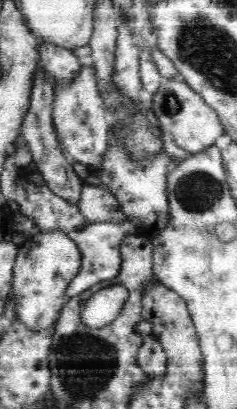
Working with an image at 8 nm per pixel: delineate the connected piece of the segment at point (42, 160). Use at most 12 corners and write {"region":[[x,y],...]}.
{"region":[[38,63],[20,137],[53,194],[80,201],[84,183],[52,120],[54,80]]}

